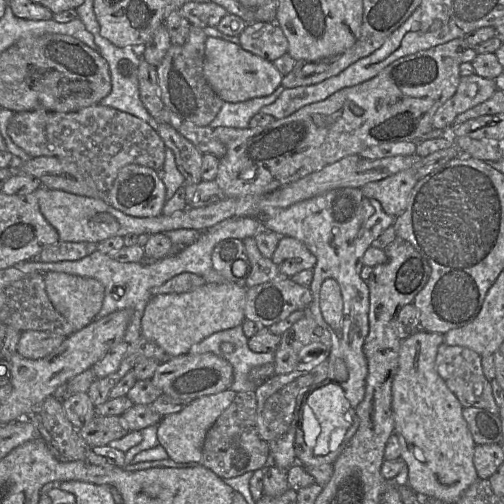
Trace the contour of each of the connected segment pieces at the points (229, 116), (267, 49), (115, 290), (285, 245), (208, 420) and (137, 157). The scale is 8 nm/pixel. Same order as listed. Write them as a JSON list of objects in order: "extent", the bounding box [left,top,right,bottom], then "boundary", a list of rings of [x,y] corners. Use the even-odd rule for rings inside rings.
[{"extent":[209,85,283,128],"boundary":[[[280,85],[271,95],[256,97],[246,101],[231,103],[224,102],[219,113],[209,124],[209,127],[248,128],[251,118],[260,112],[263,106],[273,103],[283,92]]]},{"extent":[239,22,288,62],"boundary":[[[276,22],[249,23],[239,39],[243,49],[271,62],[288,52],[288,40]]]},{"extent":[15,217,262,344],"boundary":[[[231,217],[218,222],[202,232],[194,229],[170,230],[165,232],[165,234],[171,242],[184,248],[147,264],[142,262],[121,263],[109,255],[96,250],[77,261],[39,262],[29,260],[20,262],[15,267],[25,273],[55,271],[97,279],[105,288],[105,296],[102,307],[95,316],[95,320],[101,319],[115,311],[123,309],[131,310],[132,316],[123,339],[126,343],[131,344],[141,336],[141,318],[146,305],[153,296],[151,288],[162,285],[174,276],[184,272],[203,276],[207,271],[213,269],[211,254],[218,243],[229,238],[244,240],[245,238],[254,237],[261,229],[262,224],[255,217]]]},{"extent":[272,236,317,278],"boundary":[[[280,236],[272,261],[278,266],[282,277],[291,278],[303,270],[313,270],[317,258],[299,240]]]},{"extent":[157,389,236,463],"boundary":[[[227,389],[216,394],[200,397],[191,401],[180,412],[162,418],[158,424],[157,437],[159,444],[166,450],[169,458],[178,463],[200,463],[206,433],[222,412],[230,406],[235,396],[236,392]]]},{"extent":[7,103,166,193],"boundary":[[[100,103],[72,112],[45,109],[14,112],[7,131],[12,141],[31,158],[54,156],[73,162],[105,193],[110,190],[122,167],[138,164],[159,172],[165,161],[166,146],[153,125]],[[111,135],[119,136],[123,145],[116,155],[107,156],[101,152],[101,143]]]}]

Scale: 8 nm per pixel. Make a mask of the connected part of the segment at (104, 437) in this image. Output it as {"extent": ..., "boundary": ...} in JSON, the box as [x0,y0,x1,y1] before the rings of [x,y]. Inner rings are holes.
{"extent":[78,416,128,448],"boundary":[[[95,416],[78,430],[81,439],[89,448],[108,445],[109,442],[124,437],[128,432],[121,417],[118,416]]]}

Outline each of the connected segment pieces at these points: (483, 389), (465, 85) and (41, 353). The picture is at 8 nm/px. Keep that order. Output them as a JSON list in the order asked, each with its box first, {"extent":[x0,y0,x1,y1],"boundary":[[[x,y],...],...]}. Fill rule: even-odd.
[{"extent":[436,342,499,416],"boundary":[[[443,342],[438,348],[436,367],[438,374],[457,397],[463,408],[482,408],[499,416],[499,409],[493,397],[491,382],[483,374],[481,356],[478,353],[466,347],[450,346]]]},{"extent":[434,73,497,129],"boundary":[[[476,73],[461,76],[455,94],[435,112],[434,129],[449,127],[456,116],[488,100],[497,90],[495,80],[483,78]]]},{"extent":[17,331,65,359],"boundary":[[[22,331],[17,344],[17,353],[24,358],[41,359],[59,347],[65,339],[64,335],[54,332]]]}]

